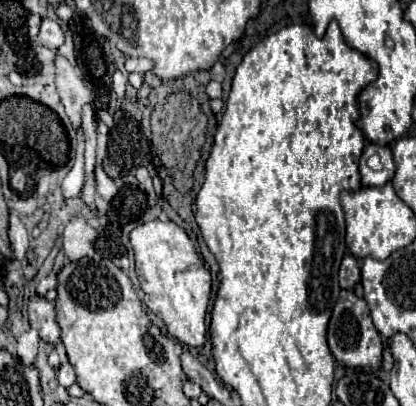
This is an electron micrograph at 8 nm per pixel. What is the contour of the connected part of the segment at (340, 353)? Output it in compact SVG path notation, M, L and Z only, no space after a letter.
M340 290L338 302L334 304L330 322L328 322L328 346L334 358L352 368L366 368L378 372L382 360L382 338L372 324L372 316L364 298L358 298L352 290Z

